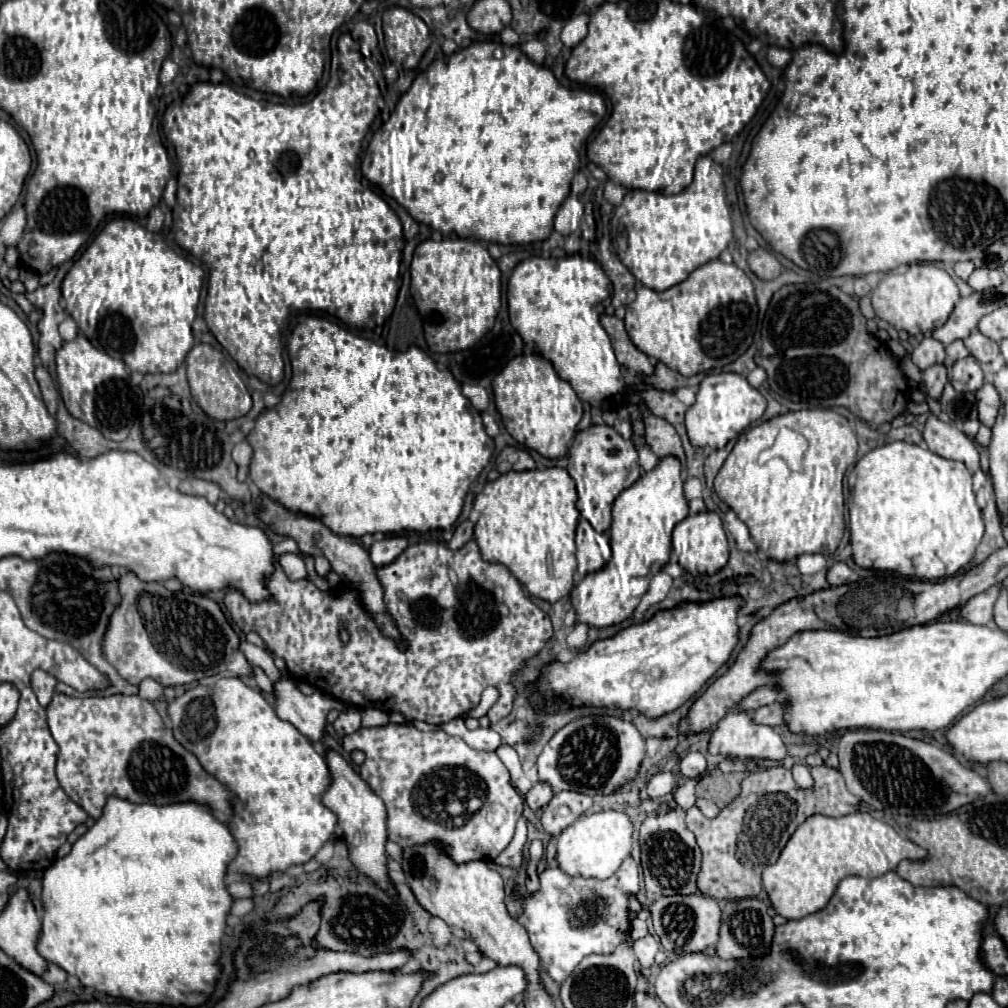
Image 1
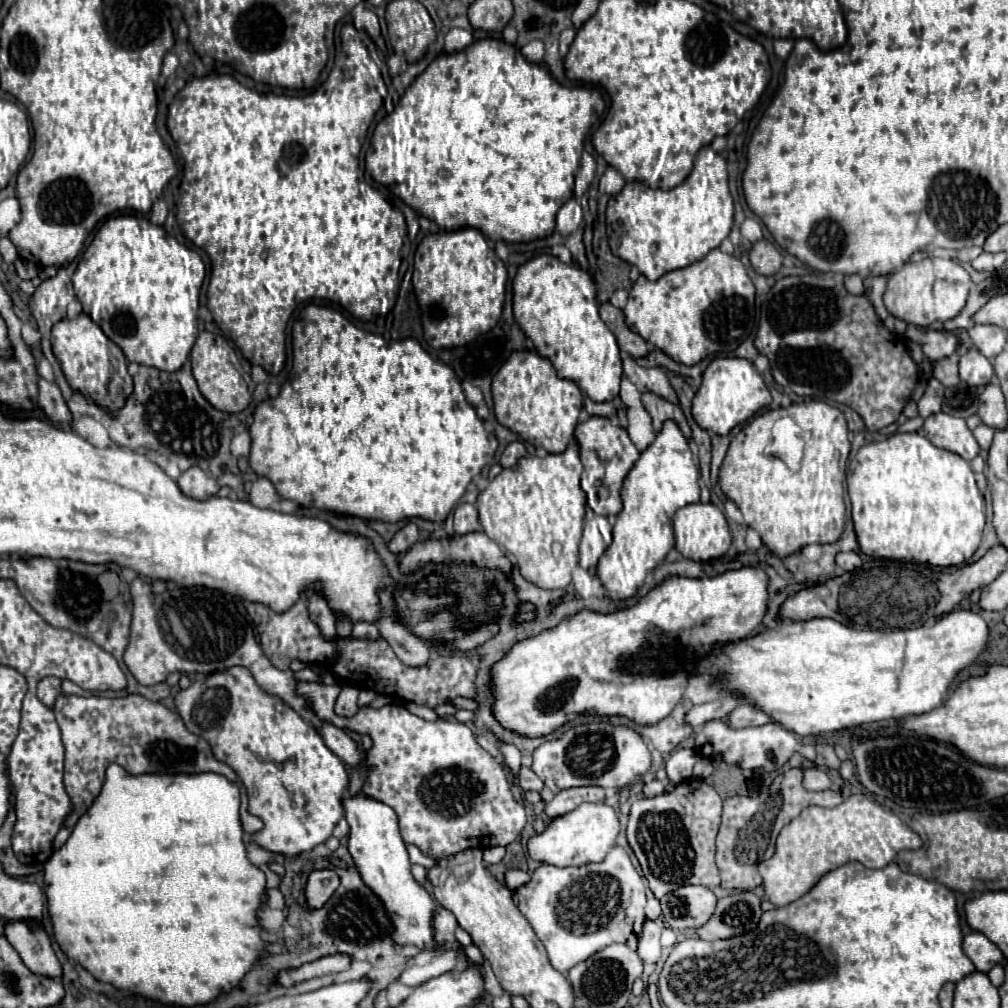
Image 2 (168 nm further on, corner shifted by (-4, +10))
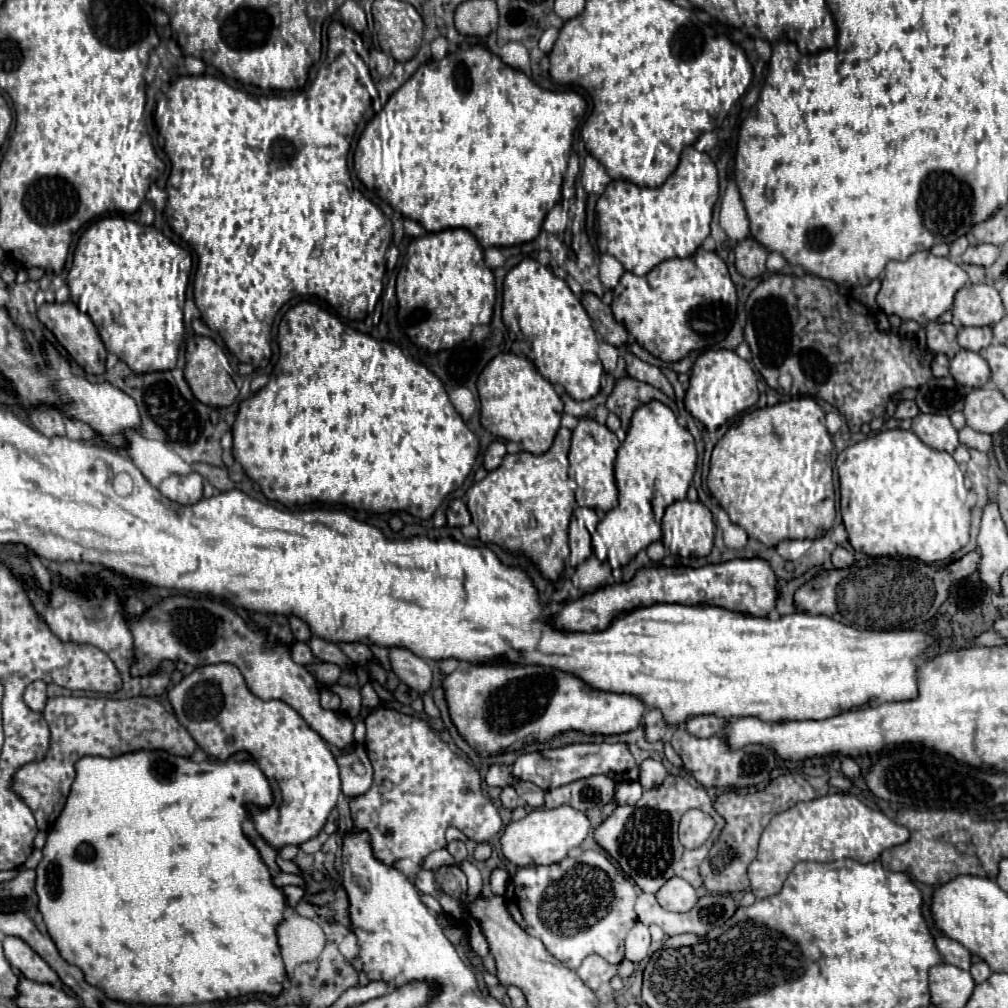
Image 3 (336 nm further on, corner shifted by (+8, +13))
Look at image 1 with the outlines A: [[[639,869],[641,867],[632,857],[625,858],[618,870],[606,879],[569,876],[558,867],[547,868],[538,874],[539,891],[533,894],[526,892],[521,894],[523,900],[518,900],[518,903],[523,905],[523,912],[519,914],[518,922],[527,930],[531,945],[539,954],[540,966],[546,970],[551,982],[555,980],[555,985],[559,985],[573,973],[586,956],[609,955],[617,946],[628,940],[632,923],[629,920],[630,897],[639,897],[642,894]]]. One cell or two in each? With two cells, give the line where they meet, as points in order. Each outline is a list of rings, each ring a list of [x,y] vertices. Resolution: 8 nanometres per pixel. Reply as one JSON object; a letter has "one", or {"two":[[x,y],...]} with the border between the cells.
{"A":"one"}

